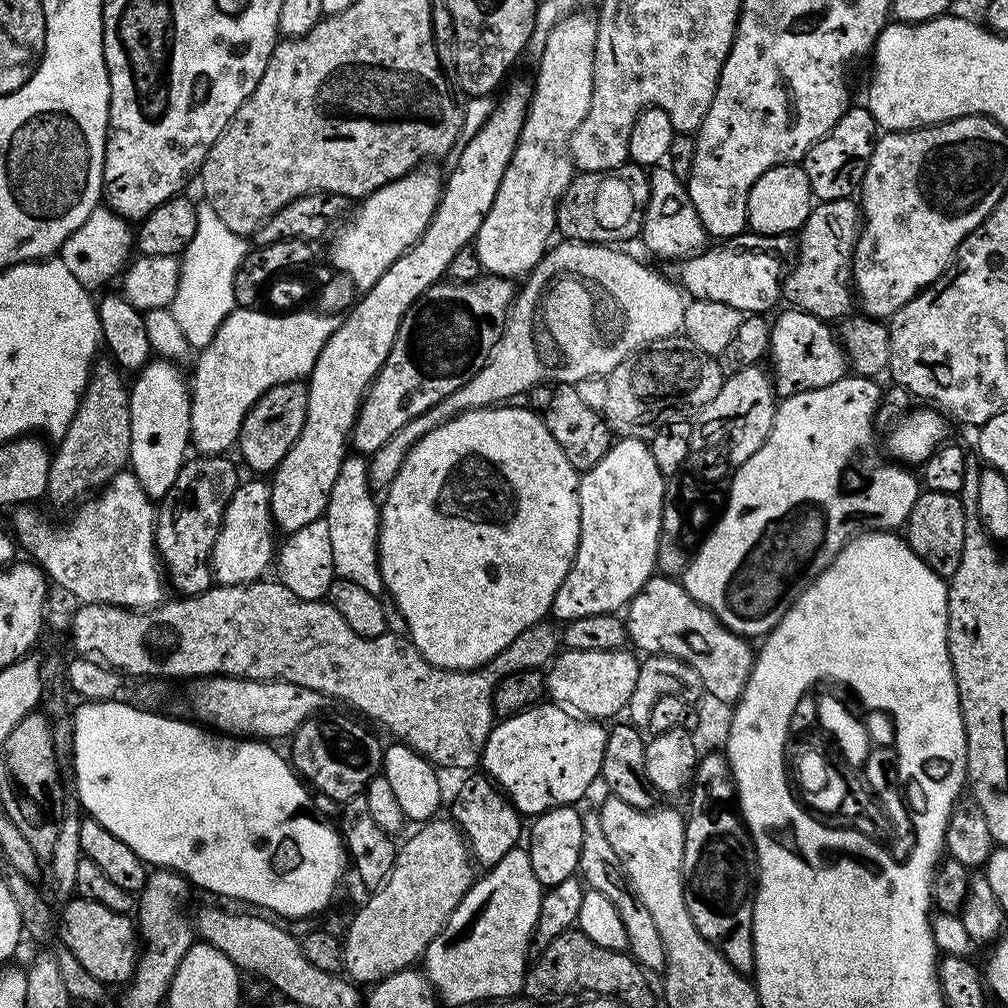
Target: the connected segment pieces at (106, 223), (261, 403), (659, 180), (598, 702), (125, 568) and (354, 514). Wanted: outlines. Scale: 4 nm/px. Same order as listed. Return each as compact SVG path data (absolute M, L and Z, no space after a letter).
M97 206L90 214L90 218L86 218L86 222L82 222L82 226L78 226L78 230L70 234L70 238L66 238L66 242L59 250L58 259L66 266L66 270L70 270L70 274L74 274L76 281L82 282L84 288L95 290L108 286L103 284L110 283L115 276L117 279L129 263L133 252L133 225L121 220L114 209Z
M291 380L285 384L274 386L254 402L254 406L246 414L242 422L238 449L244 464L252 474L271 474L286 458L290 446L298 442L298 434L302 434L302 426L306 422L306 406L308 405L308 389L303 383Z
M656 166L648 172L650 182L650 198L644 211L644 221L640 227L639 239L656 256L664 260L679 262L704 251L709 243L708 231L702 226L702 218L698 218L698 210L694 210L694 202L690 202L687 183L679 180L670 166Z
M564 650L551 661L546 672L546 696L573 713L584 718L616 716L628 707L630 694L634 694L634 682L638 682L640 660L632 657L628 650Z
M130 470L119 472L76 510L68 524L55 528L44 520L36 506L20 506L11 513L10 531L17 545L32 555L29 557L44 569L51 583L65 588L80 604L117 604L119 608L143 610L165 603L166 576L156 551L157 509L152 497L142 490L142 482L138 482L136 475Z
M363 455L344 457L342 470L338 470L338 478L334 478L334 490L330 490L326 519L334 550L335 575L380 596L385 591L384 580L380 577L380 557L376 555L376 543L380 541L380 509L377 497L368 486L368 465Z

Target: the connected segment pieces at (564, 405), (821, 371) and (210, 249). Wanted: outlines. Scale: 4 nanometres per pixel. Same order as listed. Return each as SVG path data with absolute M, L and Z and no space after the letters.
M542 384L531 389L531 396L533 400L531 403L534 405L535 411L540 413L554 442L558 442L558 446L562 446L562 454L566 454L566 458L570 458L570 466L574 466L577 473L583 474L598 462L602 462L602 458L614 443L614 433L601 413L586 406L586 402L582 402L575 386Z
M788 306L785 312L779 312L775 313L776 320L771 321L770 334L770 375L777 397L818 390L849 375L850 365L844 346L840 343L837 333L828 329L831 327L825 321L814 314L806 314L795 306Z
M201 203L196 209L198 214L198 230L194 238L190 238L190 246L179 257L180 262L180 291L178 293L178 319L180 328L189 349L204 348L214 338L218 326L233 308L236 307L234 298L234 274L244 260L246 251L245 237L234 234L222 223L222 218L210 210L210 206Z

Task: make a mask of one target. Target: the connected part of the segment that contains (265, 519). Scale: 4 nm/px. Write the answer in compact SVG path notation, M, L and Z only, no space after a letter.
M248 478L234 490L224 511L222 526L212 551L212 575L217 585L243 584L259 580L268 567L274 564L274 544L272 548L272 507L269 481L264 478Z

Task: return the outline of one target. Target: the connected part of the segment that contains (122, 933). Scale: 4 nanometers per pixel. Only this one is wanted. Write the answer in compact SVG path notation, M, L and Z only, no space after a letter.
M81 896L69 899L61 908L64 909L61 912L59 909L58 912L58 928L60 924L61 940L59 943L68 948L74 954L74 957L78 958L79 965L87 973L92 974L94 978L100 980L105 986L112 986L112 984L127 985L136 972L136 961L139 960L142 951L141 945L138 943L137 921L131 915L106 910L106 906L102 906L102 902L90 902Z

